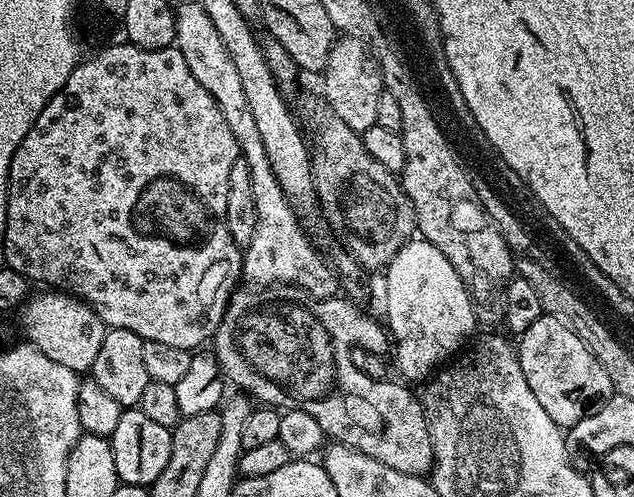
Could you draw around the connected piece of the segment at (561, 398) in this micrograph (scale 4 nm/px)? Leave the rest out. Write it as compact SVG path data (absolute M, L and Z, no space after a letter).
M545 315L536 319L532 327L520 334L516 341L520 371L524 371L524 379L528 379L528 387L532 387L532 395L540 402L540 407L552 415L552 419L560 426L569 427L580 423L588 415L600 411L608 399L615 396L612 379L608 379L608 371L592 355L592 351L570 328L560 319Z

